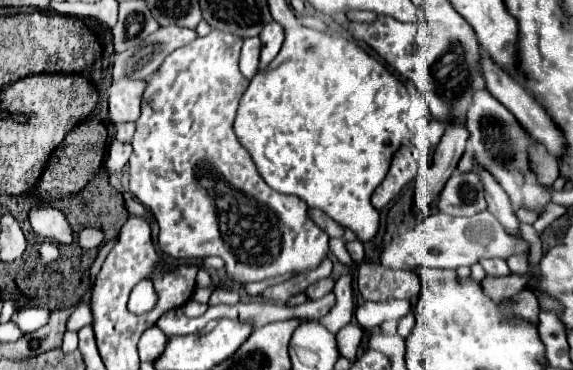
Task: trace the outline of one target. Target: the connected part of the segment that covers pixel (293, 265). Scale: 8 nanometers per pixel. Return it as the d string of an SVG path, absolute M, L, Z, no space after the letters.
M212 30L208 36L204 38L196 38L194 42L174 50L174 54L170 54L164 64L152 74L152 78L148 80L148 88L144 92L144 100L142 100L142 116L136 120L136 132L132 138L132 156L128 162L128 174L130 174L130 192L146 206L152 210L158 226L160 226L160 234L158 234L158 246L160 250L170 258L170 260L202 260L208 256L220 256L226 262L226 270L228 276L232 280L236 280L238 284L246 284L246 282L260 282L266 278L274 278L274 276L282 276L286 272L306 272L310 268L316 268L328 254L328 236L322 232L322 228L318 228L314 224L314 220L308 216L308 204L300 198L292 198L288 194L278 194L276 190L270 190L270 186L266 186L266 182L262 182L262 176L256 170L256 164L250 158L250 152L238 142L236 134L234 134L234 116L236 116L236 108L238 102L242 98L242 94L246 92L248 86L248 78L240 72L238 68L238 58L240 58L240 50L242 50L244 38L234 36L234 34L226 34L222 30Z

